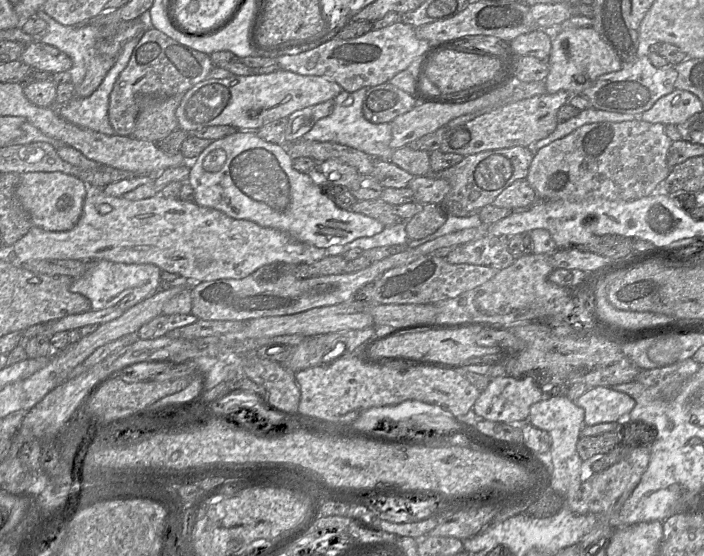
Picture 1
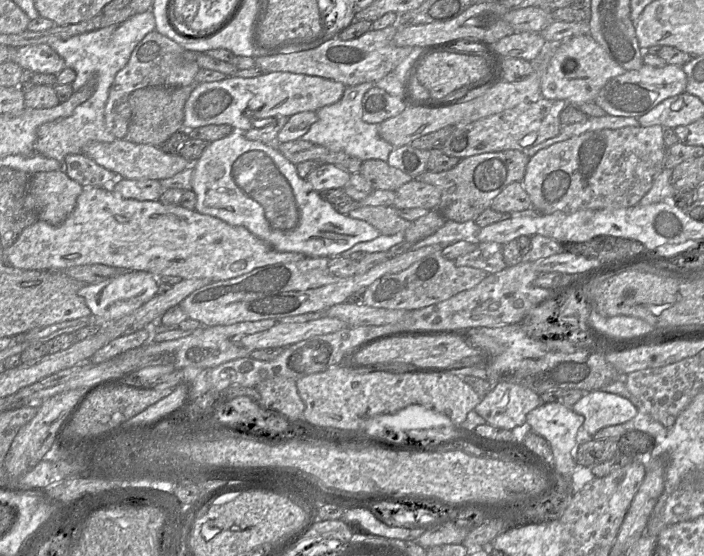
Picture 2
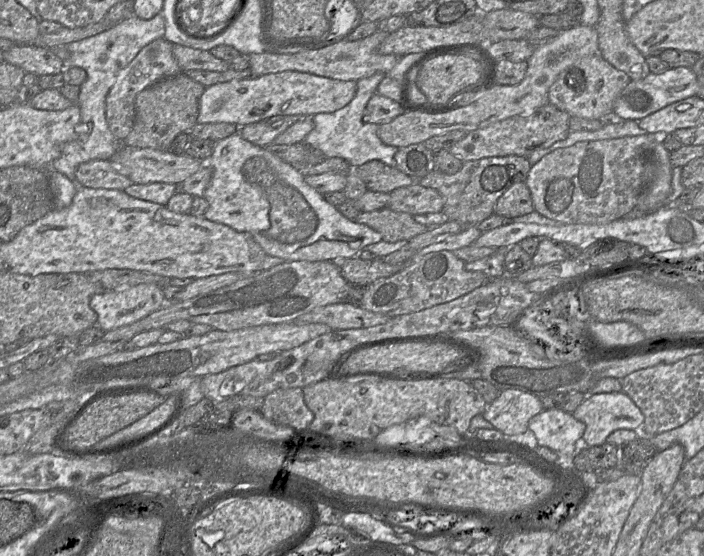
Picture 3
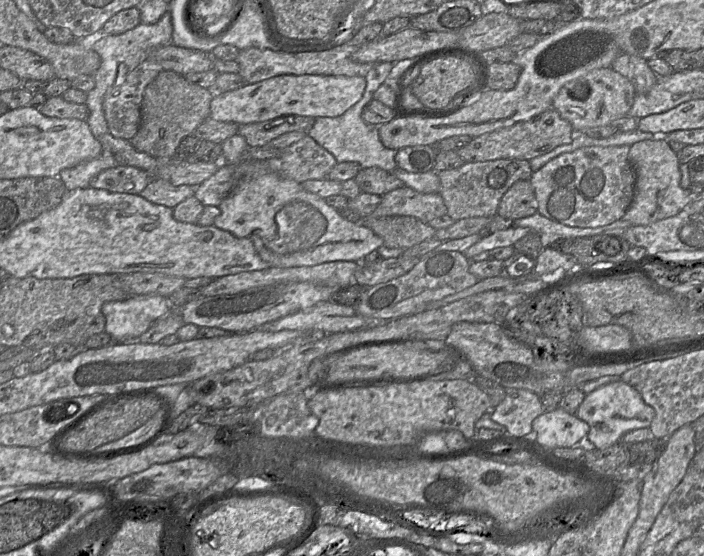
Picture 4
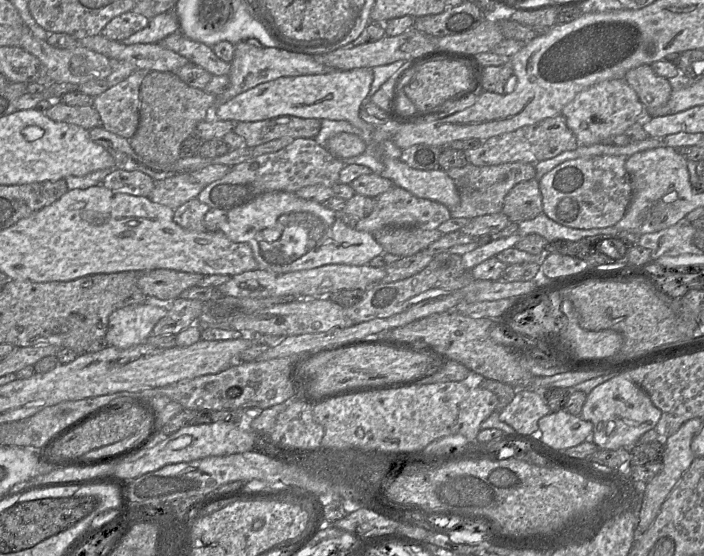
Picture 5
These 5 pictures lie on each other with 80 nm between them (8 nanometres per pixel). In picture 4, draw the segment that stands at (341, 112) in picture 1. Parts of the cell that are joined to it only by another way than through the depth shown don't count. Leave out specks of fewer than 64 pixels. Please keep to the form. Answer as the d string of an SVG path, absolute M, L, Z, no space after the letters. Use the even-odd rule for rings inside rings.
M379 62L366 74L366 87L361 99L338 117L317 117L308 136L330 152L336 161L355 162L361 169L378 167L393 172L396 169L397 150L385 147L378 134L378 127L364 122L362 113L365 106L373 99L374 92L383 84L393 67L392 62Z

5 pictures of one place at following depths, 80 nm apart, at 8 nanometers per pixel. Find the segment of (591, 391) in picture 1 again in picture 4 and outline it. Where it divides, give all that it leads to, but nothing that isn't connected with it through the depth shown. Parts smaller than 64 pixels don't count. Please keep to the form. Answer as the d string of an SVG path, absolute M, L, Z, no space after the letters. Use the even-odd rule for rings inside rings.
M622 380L602 386L586 395L576 414L589 425L587 439L594 448L605 449L620 441L627 432L649 428L655 411L647 405L640 393Z

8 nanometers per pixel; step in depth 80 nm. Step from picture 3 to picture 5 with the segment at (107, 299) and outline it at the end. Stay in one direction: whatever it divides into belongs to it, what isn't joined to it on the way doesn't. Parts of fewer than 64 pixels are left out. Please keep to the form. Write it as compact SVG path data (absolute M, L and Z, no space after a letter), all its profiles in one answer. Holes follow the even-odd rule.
M148 301L115 310L109 317L108 345L127 349L146 344L155 325L167 315L168 304Z

